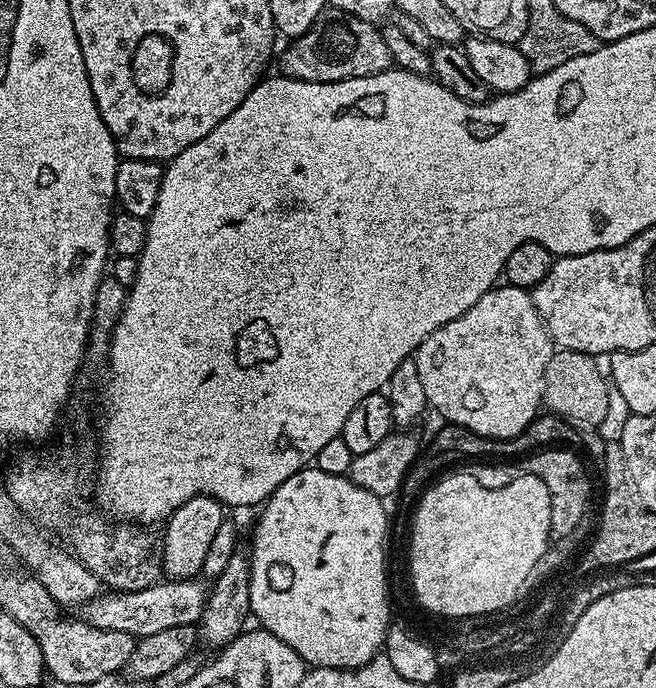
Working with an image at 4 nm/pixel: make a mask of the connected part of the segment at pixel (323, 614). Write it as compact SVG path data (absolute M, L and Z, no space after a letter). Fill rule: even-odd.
M309 466L302 469L298 474L294 474L290 478L286 478L286 482L282 482L282 486L278 486L278 490L274 490L274 494L264 501L259 509L260 517L256 520L256 529L252 532L252 552L250 551L250 559L252 561L252 569L250 570L250 606L252 607L251 615L256 616L256 620L263 631L274 634L278 638L282 638L282 642L286 642L286 646L290 646L290 650L294 650L303 658L305 665L313 668L361 668L363 664L369 664L374 657L383 649L384 639L387 638L390 625L393 623L392 608L388 605L388 572L384 569L384 539L388 536L388 516L384 513L385 501L381 497L376 496L363 489L362 486L356 485L348 476L339 476L338 474L326 474L321 468Z

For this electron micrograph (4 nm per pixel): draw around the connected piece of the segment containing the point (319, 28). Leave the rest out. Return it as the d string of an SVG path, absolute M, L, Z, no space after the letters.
M325 10L320 13L319 18L306 30L306 34L295 37L292 44L284 52L284 57L280 60L279 71L292 80L305 80L306 82L338 82L339 80L349 80L350 78L366 78L379 72L384 72L387 68L393 67L390 46L386 46L384 33L379 27L370 22L366 22L357 16L351 16L345 12L335 10Z

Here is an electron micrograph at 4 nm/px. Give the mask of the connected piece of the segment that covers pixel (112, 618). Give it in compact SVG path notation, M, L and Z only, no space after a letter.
M170 578L133 592L109 591L79 605L78 616L90 626L98 626L98 630L122 630L137 638L161 633L162 630L173 629L174 626L195 625L202 614L206 599L205 585L203 588L200 582L196 578L191 580Z

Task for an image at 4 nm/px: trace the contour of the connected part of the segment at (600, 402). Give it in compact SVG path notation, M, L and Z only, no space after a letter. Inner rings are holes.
M553 351L544 375L543 407L553 416L565 420L569 426L587 434L588 431L599 429L602 417L606 414L606 398L608 397L609 381L600 373L597 357L587 356L584 352Z

